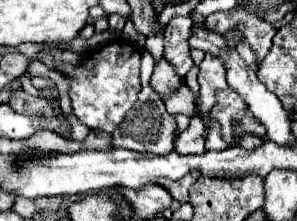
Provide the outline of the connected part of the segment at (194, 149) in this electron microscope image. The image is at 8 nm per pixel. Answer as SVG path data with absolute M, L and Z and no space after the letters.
M194 115L190 125L188 125L188 129L178 135L174 151L178 151L180 155L200 155L200 153L206 153L202 133L204 133L204 123L202 123L202 119L198 115Z

